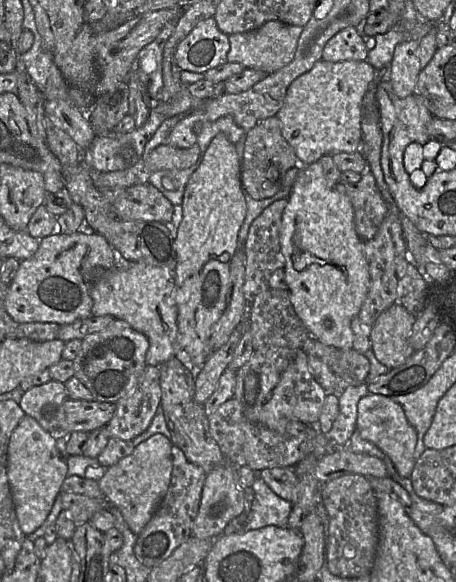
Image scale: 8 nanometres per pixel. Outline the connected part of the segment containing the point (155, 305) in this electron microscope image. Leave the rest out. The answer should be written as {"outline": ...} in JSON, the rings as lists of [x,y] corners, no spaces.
{"outline":[[[119,259],[113,268],[102,271],[94,282],[91,289],[91,315],[110,315],[145,335],[149,342],[146,364],[160,366],[180,354],[174,291],[174,279],[168,275],[166,266]]]}

